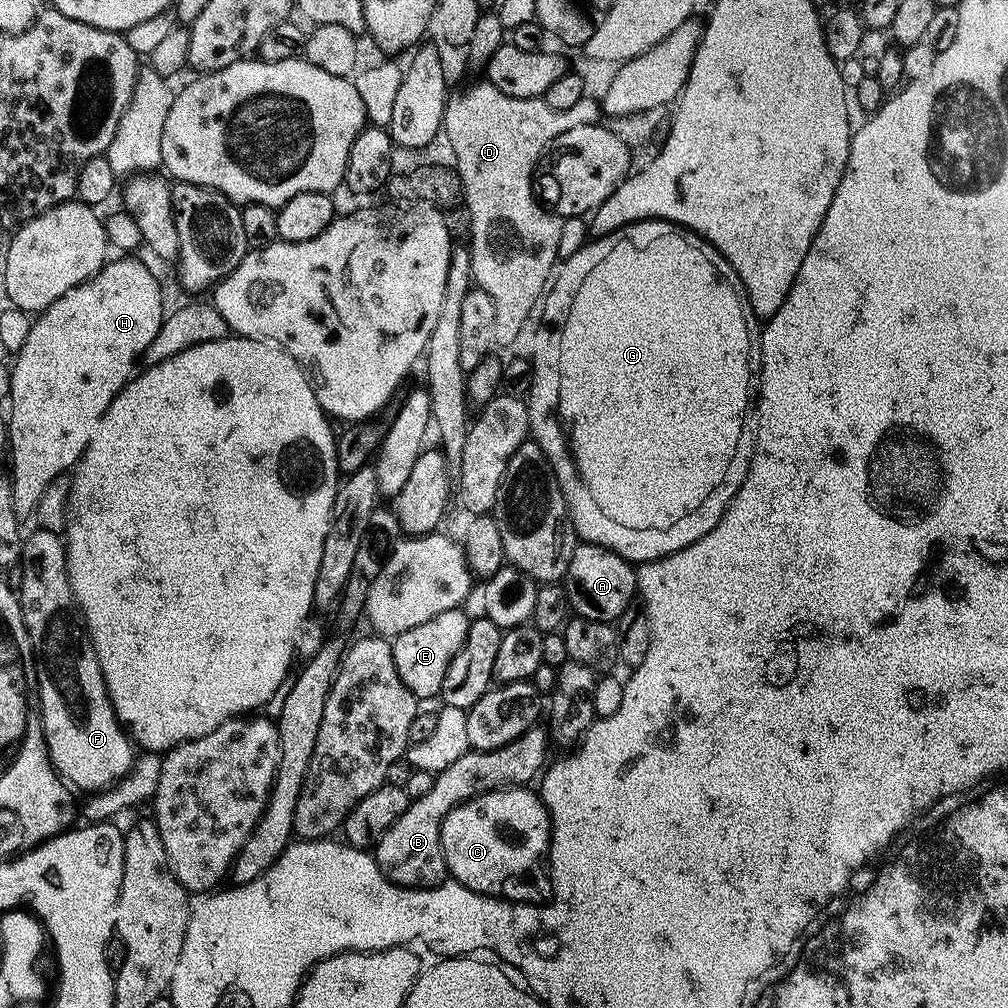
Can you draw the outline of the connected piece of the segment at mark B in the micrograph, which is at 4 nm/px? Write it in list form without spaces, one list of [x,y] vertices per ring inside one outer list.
[[[537,726],[526,734],[522,734],[522,738],[510,742],[510,746],[502,746],[502,750],[469,751],[449,769],[437,775],[430,794],[421,800],[411,801],[406,814],[402,814],[402,818],[398,818],[398,822],[394,822],[394,826],[390,826],[390,830],[386,830],[386,834],[381,836],[375,845],[376,865],[382,870],[384,877],[398,888],[437,888],[440,884],[445,883],[450,876],[442,846],[442,826],[446,822],[446,818],[454,809],[464,805],[467,800],[474,800],[477,796],[485,796],[487,792],[504,792],[507,788],[527,788],[535,785],[536,775],[538,775],[538,780],[549,763],[548,744],[550,745],[549,729]]]

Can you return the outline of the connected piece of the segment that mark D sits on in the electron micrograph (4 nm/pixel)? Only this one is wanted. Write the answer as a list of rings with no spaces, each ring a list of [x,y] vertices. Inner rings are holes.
[[[484,82],[484,84],[458,97],[457,100],[455,97],[455,100],[449,101],[448,103],[442,132],[445,137],[448,135],[448,140],[452,143],[452,152],[456,155],[454,168],[461,178],[463,195],[466,197],[466,203],[468,202],[468,212],[472,215],[472,244],[470,243],[470,251],[472,254],[472,279],[475,287],[481,288],[486,294],[490,294],[490,298],[494,302],[494,338],[499,347],[508,348],[511,344],[519,342],[520,335],[523,334],[524,327],[527,326],[528,319],[532,316],[532,311],[534,311],[535,308],[537,311],[537,309],[541,307],[542,301],[549,291],[550,281],[554,276],[554,269],[561,259],[560,239],[564,236],[564,228],[560,224],[563,223],[561,217],[553,214],[547,207],[542,206],[541,201],[538,199],[537,189],[534,187],[534,173],[537,171],[538,165],[543,161],[546,149],[554,144],[562,134],[568,133],[570,130],[577,129],[580,126],[598,126],[603,121],[603,118],[603,107],[594,100],[584,98],[580,101],[580,104],[574,106],[573,109],[566,109],[564,112],[553,110],[545,99],[542,99],[541,97],[536,97],[534,99],[515,99],[513,96],[502,94],[502,92],[492,85],[491,82]]]

